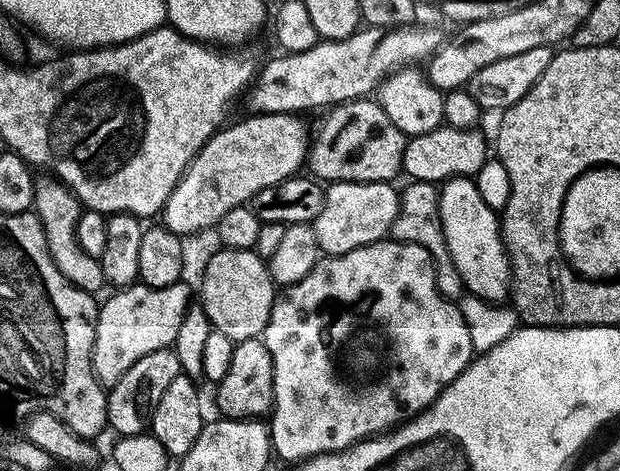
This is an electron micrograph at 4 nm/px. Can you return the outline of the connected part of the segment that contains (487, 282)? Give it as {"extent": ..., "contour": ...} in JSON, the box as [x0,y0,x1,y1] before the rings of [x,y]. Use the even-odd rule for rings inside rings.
{"extent":[439,177,512,302],"contour":[[[451,177],[439,186],[439,191],[440,226],[446,247],[450,247],[450,259],[454,259],[454,267],[458,267],[465,290],[474,297],[503,302],[510,293],[512,262],[508,259],[508,249],[500,233],[497,210],[486,207],[482,195],[478,195],[475,180],[470,177]]]}

